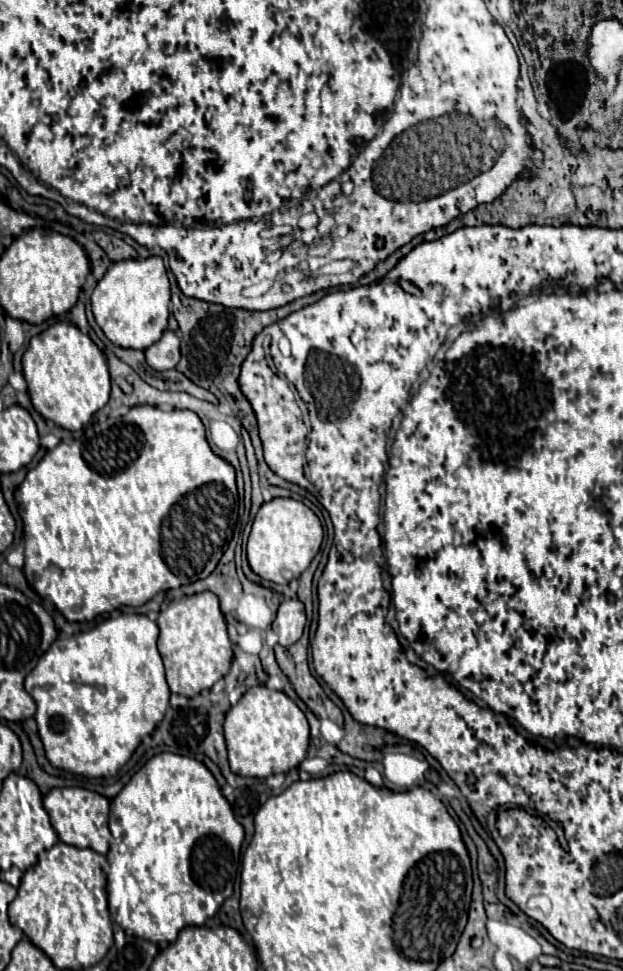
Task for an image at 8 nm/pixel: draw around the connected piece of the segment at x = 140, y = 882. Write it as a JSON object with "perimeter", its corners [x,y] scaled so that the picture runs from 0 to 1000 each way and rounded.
{"perimeter":[[[283,775],[247,778],[177,825],[173,850],[180,860],[199,860],[199,866],[180,870],[170,881],[177,889],[170,901],[177,942],[199,955],[202,963],[244,971],[279,969],[289,957],[327,953],[327,949],[348,940],[350,930],[372,922],[385,895],[392,854],[376,843],[369,827],[327,786]]]}

